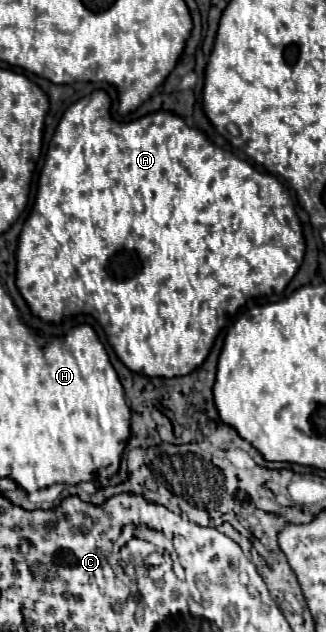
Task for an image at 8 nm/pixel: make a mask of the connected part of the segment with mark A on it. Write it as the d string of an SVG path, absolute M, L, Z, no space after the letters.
M99 89L79 99L65 111L47 149L45 165L39 177L37 201L19 235L17 287L25 297L31 313L43 321L61 321L75 313L91 313L105 329L117 357L131 371L147 377L177 377L191 373L207 359L221 325L227 323L227 319L237 313L249 299L281 293L297 273L303 255L305 239L291 193L275 175L261 173L251 163L241 161L233 153L213 145L203 131L189 127L179 115L171 111L157 111L141 117L139 121L119 123L111 115L111 97Z

